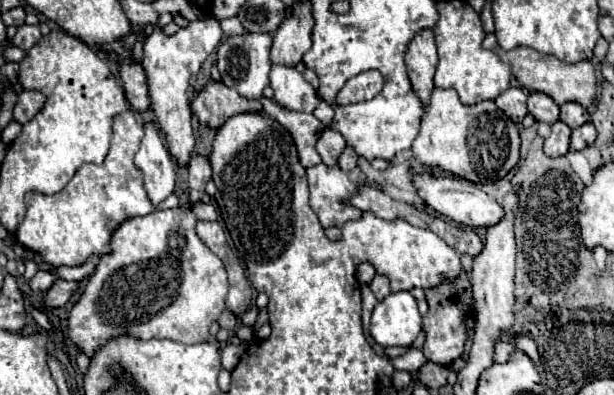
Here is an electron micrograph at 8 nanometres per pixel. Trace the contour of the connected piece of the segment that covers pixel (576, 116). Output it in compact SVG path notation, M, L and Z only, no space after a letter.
M563 103L561 105L561 121L567 123L571 129L575 129L575 127L581 127L583 123L591 121L591 115L579 103Z

